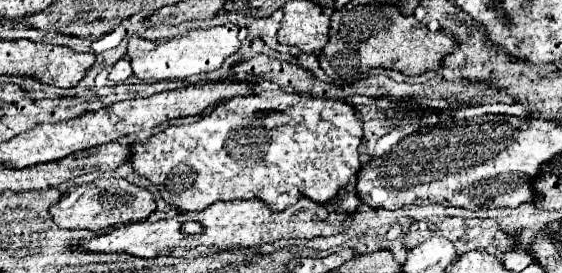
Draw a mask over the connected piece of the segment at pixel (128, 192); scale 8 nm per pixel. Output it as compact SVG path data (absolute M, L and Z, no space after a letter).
M108 178L98 180L100 184L82 184L78 188L70 188L66 194L60 196L58 204L50 206L50 216L60 228L80 228L90 232L104 232L106 228L116 228L120 224L136 224L144 222L154 210L156 202L154 196L140 186L126 182L124 178Z

